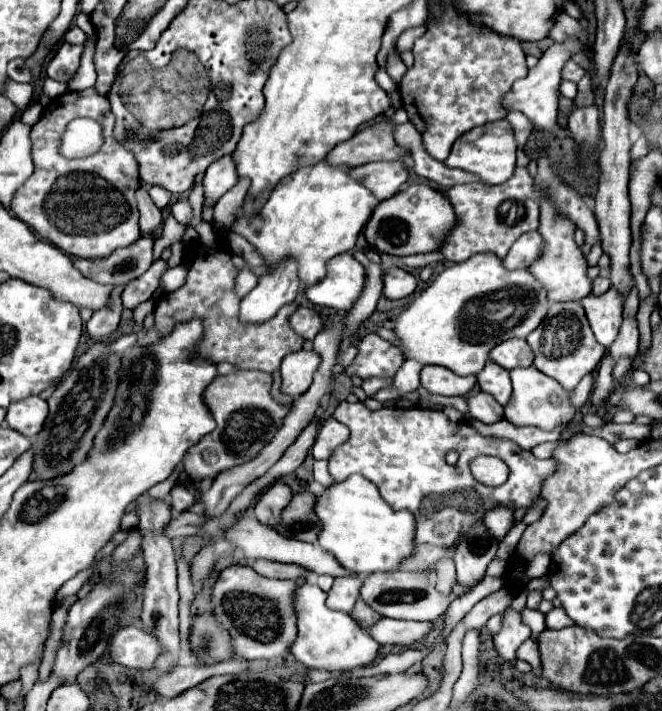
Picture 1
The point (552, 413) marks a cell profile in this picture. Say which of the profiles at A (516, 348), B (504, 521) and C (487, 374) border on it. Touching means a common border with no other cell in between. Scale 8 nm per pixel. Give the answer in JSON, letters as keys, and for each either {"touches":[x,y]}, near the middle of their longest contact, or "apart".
{"A":{"touches":[521,367]},"B":"apart","C":{"touches":[511,388]}}

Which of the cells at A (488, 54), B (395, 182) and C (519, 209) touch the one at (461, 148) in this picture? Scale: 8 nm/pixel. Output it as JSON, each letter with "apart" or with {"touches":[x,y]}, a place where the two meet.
{"A":{"touches":[478,125]},"B":"apart","C":{"touches":[515,157]}}

